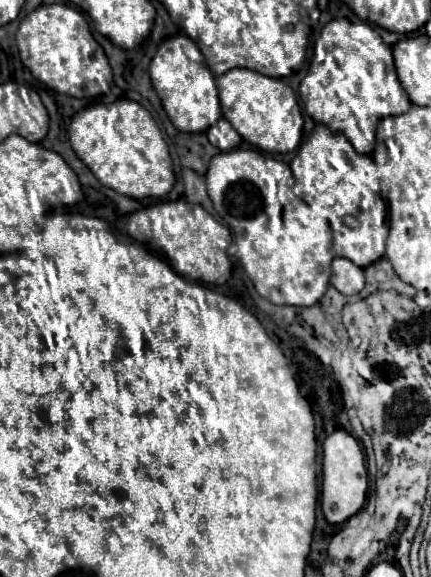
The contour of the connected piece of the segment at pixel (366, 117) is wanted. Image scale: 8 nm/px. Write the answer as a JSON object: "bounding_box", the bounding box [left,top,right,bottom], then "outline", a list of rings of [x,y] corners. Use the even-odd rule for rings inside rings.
{"bounding_box":[298,18,412,154],"outline":[[[346,18],[328,22],[314,46],[314,56],[304,80],[300,82],[298,95],[308,116],[326,124],[332,132],[342,132],[360,154],[372,154],[377,124],[386,116],[400,116],[412,106],[402,90],[396,68],[392,62],[392,48],[365,22],[352,23]]]}

